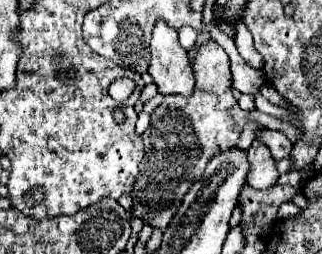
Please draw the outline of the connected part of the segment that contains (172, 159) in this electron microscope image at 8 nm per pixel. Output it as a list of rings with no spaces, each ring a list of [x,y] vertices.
[[[212,39],[198,47],[194,57],[194,73],[196,85],[192,97],[164,97],[158,109],[152,113],[150,127],[144,133],[144,161],[140,161],[140,177],[130,191],[132,211],[130,215],[142,219],[144,225],[152,229],[166,229],[184,193],[192,189],[208,161],[220,153],[220,149],[232,149],[240,137],[240,131],[248,121],[258,121],[258,124],[270,130],[281,131],[292,143],[300,135],[300,131],[291,122],[273,117],[260,111],[246,113],[238,107],[238,101],[232,95],[232,75],[230,75],[230,59],[226,51]]]

